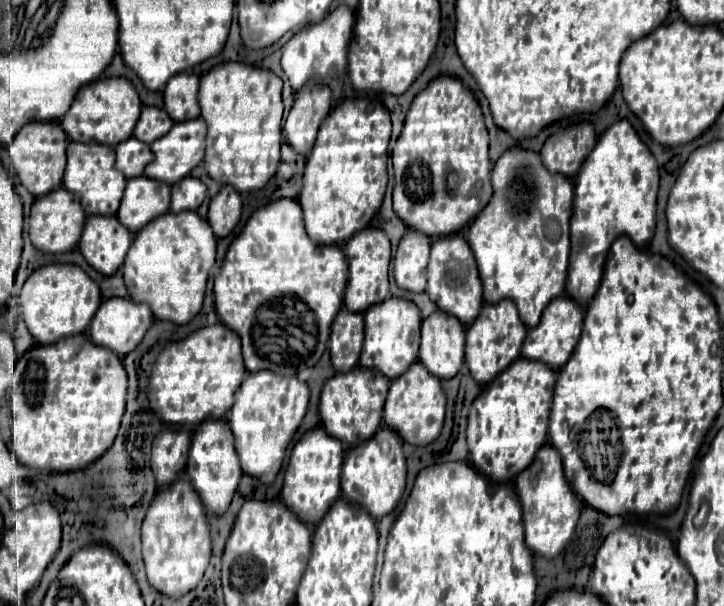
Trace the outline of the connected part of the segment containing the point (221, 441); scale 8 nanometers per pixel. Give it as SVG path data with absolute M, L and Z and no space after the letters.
M204 420L202 428L194 430L186 472L194 490L200 494L206 512L216 516L224 514L242 476L242 466L234 448L234 434L230 432L228 420Z

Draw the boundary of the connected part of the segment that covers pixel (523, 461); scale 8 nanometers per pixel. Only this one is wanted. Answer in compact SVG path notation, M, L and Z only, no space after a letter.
M520 356L482 388L470 406L466 428L470 464L478 472L496 482L510 482L532 462L538 448L546 444L554 382L556 374L550 366Z

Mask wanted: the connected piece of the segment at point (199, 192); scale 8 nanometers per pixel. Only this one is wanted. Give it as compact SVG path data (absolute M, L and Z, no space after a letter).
M186 176L186 180L180 180L178 184L172 186L170 210L174 214L182 210L198 210L204 198L206 198L206 184L200 178Z

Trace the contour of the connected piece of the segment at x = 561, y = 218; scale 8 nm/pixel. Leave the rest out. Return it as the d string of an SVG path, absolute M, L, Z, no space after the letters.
M520 146L508 148L492 168L492 188L494 194L490 204L470 222L468 244L478 260L480 280L484 284L484 300L496 304L498 300L510 298L516 302L522 322L532 328L538 324L544 306L564 294L568 256L570 256L570 216L574 202L574 184L566 176L554 176L542 168L542 158L534 150Z

